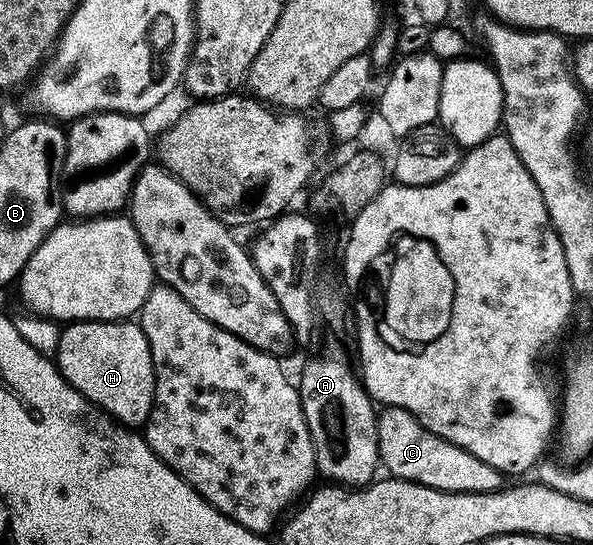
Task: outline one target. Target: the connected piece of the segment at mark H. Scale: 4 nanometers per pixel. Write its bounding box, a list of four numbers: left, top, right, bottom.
[55,321,153,429]

